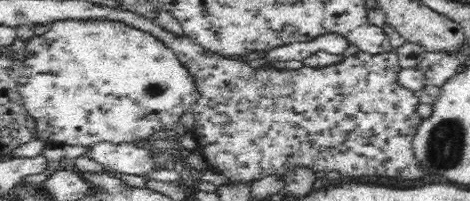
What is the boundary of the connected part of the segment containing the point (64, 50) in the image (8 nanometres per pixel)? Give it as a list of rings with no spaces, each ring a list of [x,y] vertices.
[[[83,17],[83,19],[55,19],[49,25],[49,31],[43,35],[33,35],[25,43],[27,57],[23,60],[23,69],[19,78],[19,91],[25,99],[25,106],[29,114],[36,119],[37,137],[41,140],[50,141],[52,144],[62,143],[65,145],[83,145],[89,147],[99,142],[123,143],[125,141],[147,140],[152,144],[157,143],[157,139],[163,129],[172,128],[179,122],[182,114],[189,112],[193,101],[195,101],[195,84],[187,74],[187,68],[177,59],[177,56],[169,50],[159,39],[133,27],[130,23],[125,23],[122,19],[111,19],[110,17]]]

